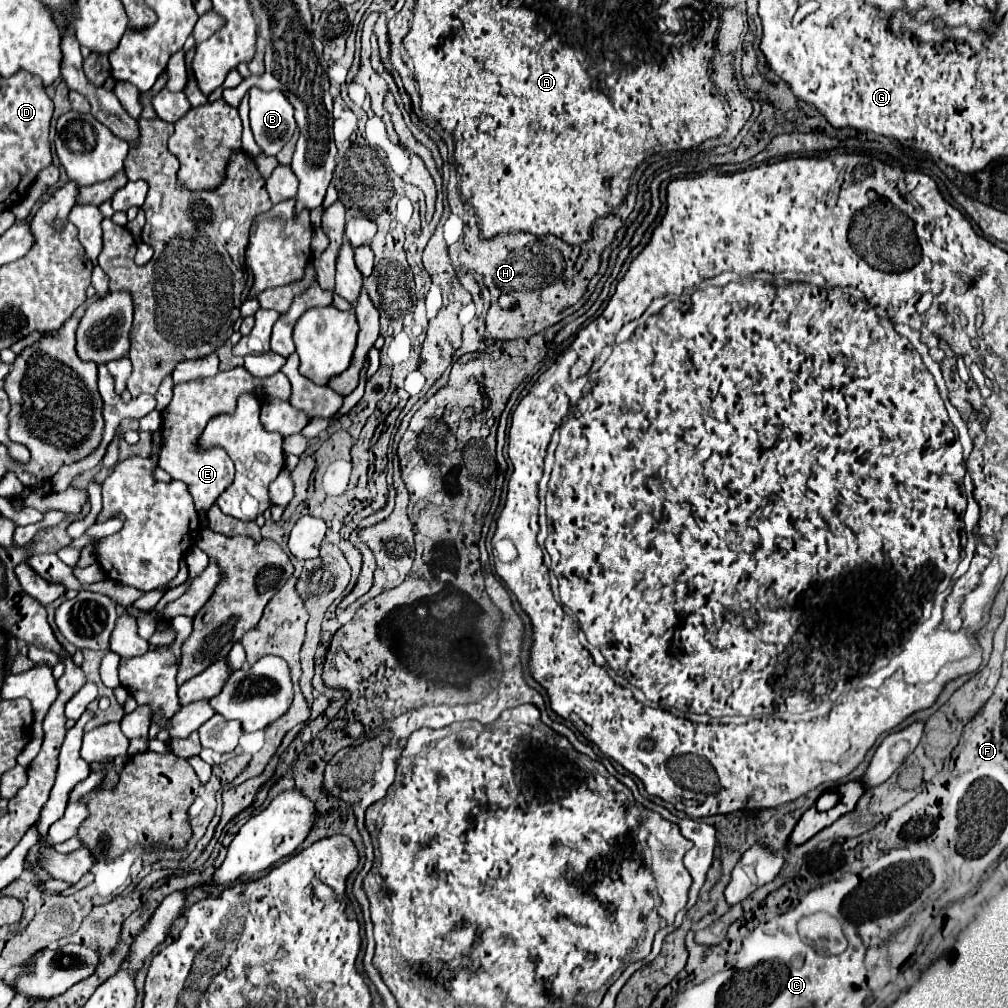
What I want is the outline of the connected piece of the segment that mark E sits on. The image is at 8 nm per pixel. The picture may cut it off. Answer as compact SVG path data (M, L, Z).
M243 366L227 370L227 372L217 372L217 376L207 378L207 380L193 380L185 382L173 388L173 400L171 404L163 410L163 446L159 454L159 466L173 478L181 480L189 486L189 492L193 496L197 512L207 512L207 508L213 506L217 496L231 484L235 468L227 452L221 448L213 448L207 452L199 452L195 448L195 440L199 438L201 430L207 426L207 420L219 414L235 412L237 398L243 394L255 394L257 398L279 398L289 402L291 398L291 382L283 372L275 372L269 378L255 378L251 376Z

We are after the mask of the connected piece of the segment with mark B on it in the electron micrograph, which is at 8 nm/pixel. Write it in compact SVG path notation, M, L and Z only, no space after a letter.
M255 86L249 90L249 108L255 142L263 154L279 154L283 144L287 144L297 130L297 122L293 118L295 110L281 92L263 92Z

